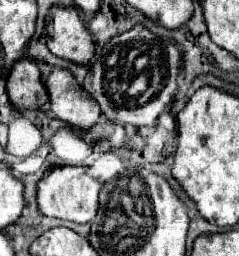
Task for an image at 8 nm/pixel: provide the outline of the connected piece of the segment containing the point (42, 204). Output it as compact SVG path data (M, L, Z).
M73 165L51 167L47 171L47 177L39 181L39 191L37 191L39 209L47 217L69 219L75 223L89 223L97 215L101 187L103 187L101 181L87 175L87 167L73 167Z

